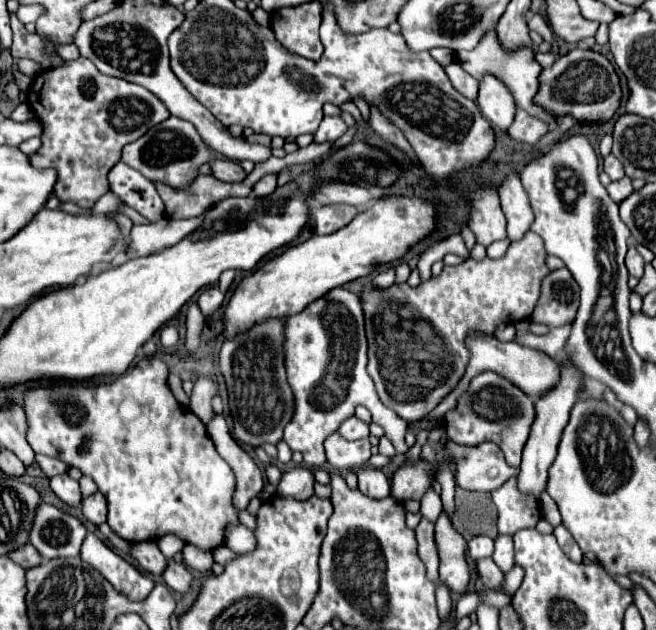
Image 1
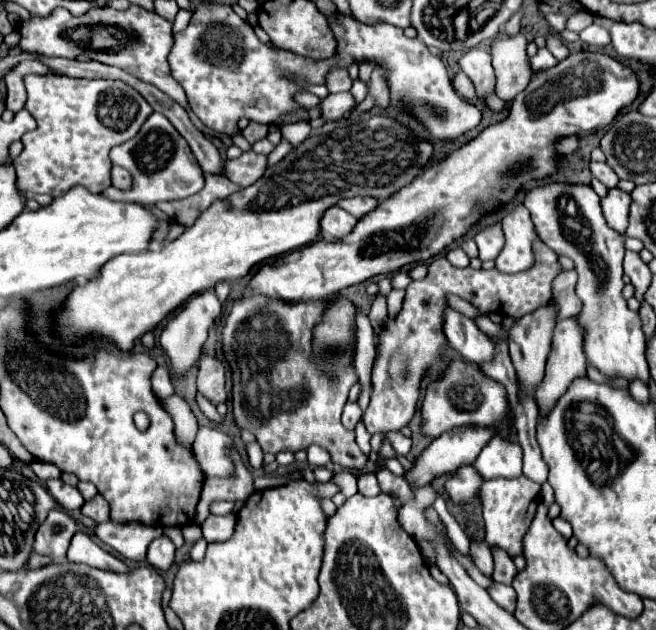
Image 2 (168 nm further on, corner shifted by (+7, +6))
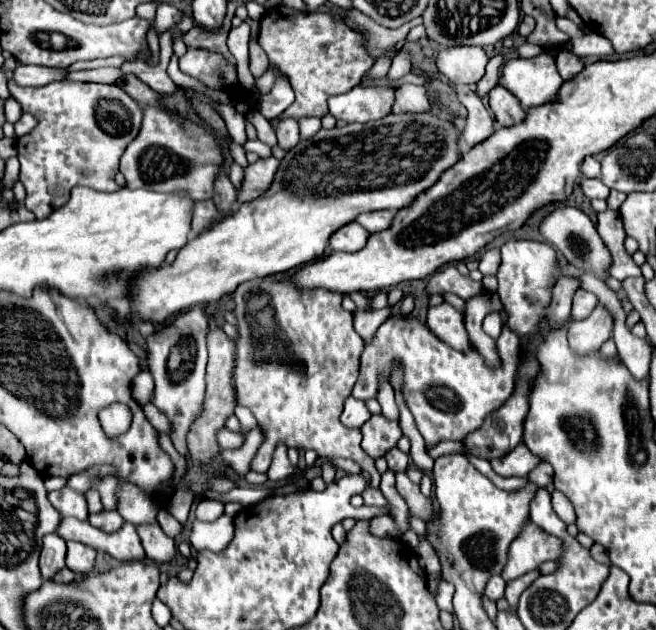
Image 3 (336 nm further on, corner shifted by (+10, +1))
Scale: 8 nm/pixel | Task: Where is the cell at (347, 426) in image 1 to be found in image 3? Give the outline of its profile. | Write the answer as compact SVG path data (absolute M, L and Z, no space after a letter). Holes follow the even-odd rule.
M349 397L349 399L345 401L345 409L343 409L343 413L341 413L341 423L343 423L345 427L357 429L357 427L363 425L365 419L369 419L369 417L371 417L371 413L367 411L367 407L365 407L363 401L353 399L353 397Z

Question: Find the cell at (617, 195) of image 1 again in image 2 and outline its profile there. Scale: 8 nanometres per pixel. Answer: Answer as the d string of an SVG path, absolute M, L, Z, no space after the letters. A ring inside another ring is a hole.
M612 188L608 192L608 196L602 200L602 212L604 218L608 222L608 226L612 226L612 230L620 232L624 236L626 228L628 228L628 208L630 208L630 194Z

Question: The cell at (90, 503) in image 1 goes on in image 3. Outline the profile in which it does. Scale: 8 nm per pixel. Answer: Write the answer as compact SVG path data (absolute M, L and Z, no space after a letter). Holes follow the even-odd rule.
M101 511L101 513L91 513L91 515L89 515L89 523L91 523L93 527L99 527L101 531L113 533L113 531L117 531L117 529L123 525L123 519L119 517L119 513Z

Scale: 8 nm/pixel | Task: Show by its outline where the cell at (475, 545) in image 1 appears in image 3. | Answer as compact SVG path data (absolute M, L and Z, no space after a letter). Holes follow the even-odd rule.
M493 575L489 577L487 585L485 585L485 595L493 601L497 601L499 597L503 597L503 591L505 591L505 581L499 577L499 575Z

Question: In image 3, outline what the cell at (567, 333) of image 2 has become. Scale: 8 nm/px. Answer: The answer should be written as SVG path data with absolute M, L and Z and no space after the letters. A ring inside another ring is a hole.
M599 303L587 319L569 323L567 341L577 355L589 355L611 337L611 331L613 331L613 317Z

